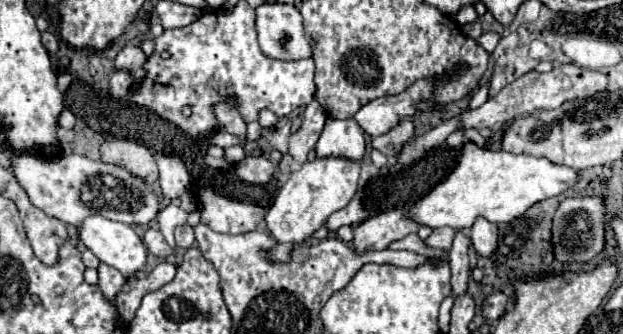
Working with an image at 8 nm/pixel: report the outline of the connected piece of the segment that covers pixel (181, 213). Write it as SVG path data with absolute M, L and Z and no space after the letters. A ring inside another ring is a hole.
M169 204L159 216L159 226L165 226L165 240L169 240L169 246L175 248L175 240L173 240L173 232L177 226L183 226L187 222L187 212L175 204Z

